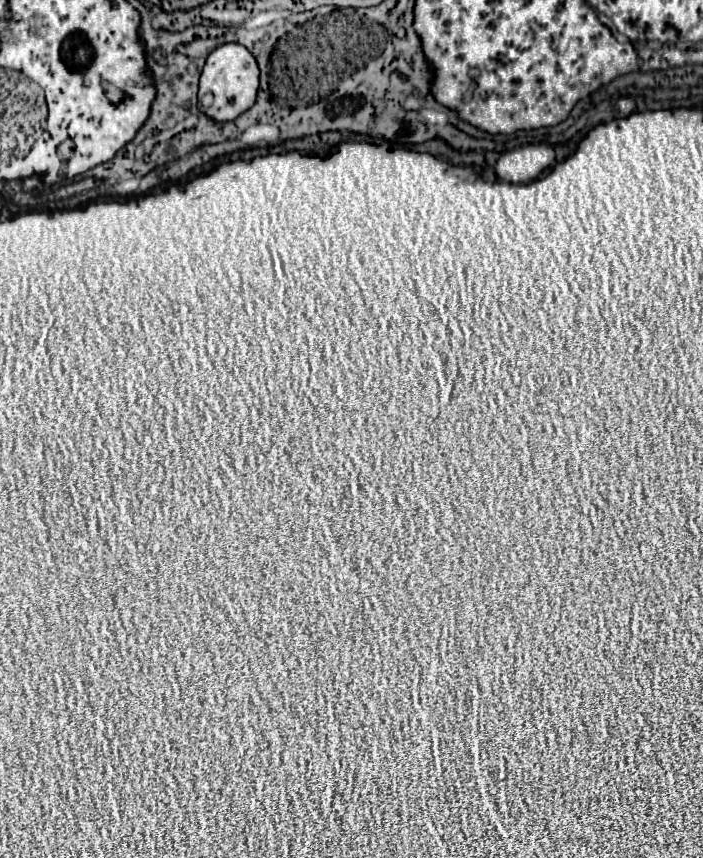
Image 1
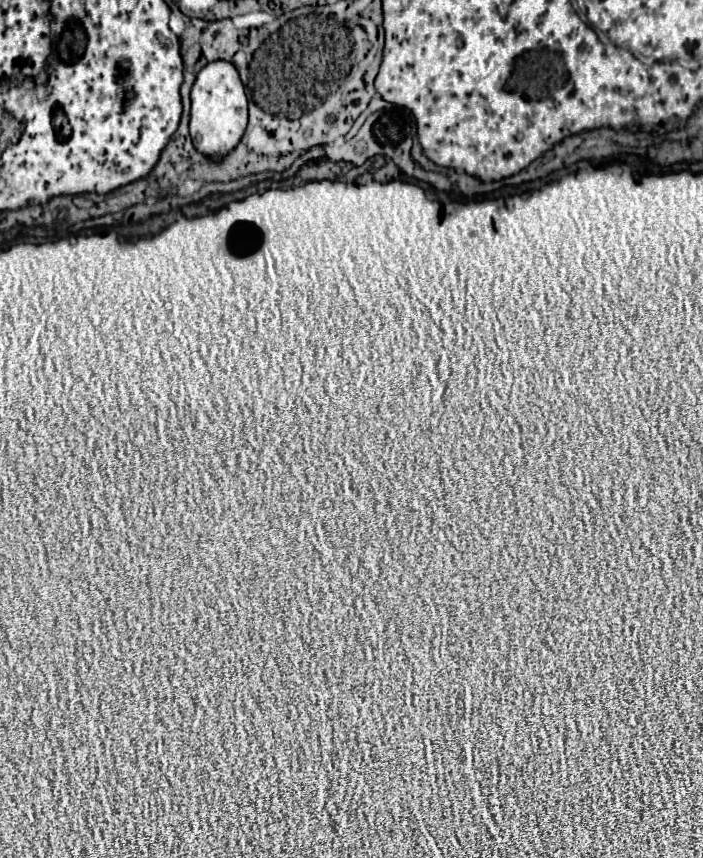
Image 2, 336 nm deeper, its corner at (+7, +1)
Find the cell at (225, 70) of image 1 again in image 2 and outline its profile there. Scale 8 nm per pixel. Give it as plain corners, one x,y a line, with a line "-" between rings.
222,60
206,64
192,86
190,98
190,136
194,148
210,160
220,162
238,146
248,124
248,100
236,68
230,62

